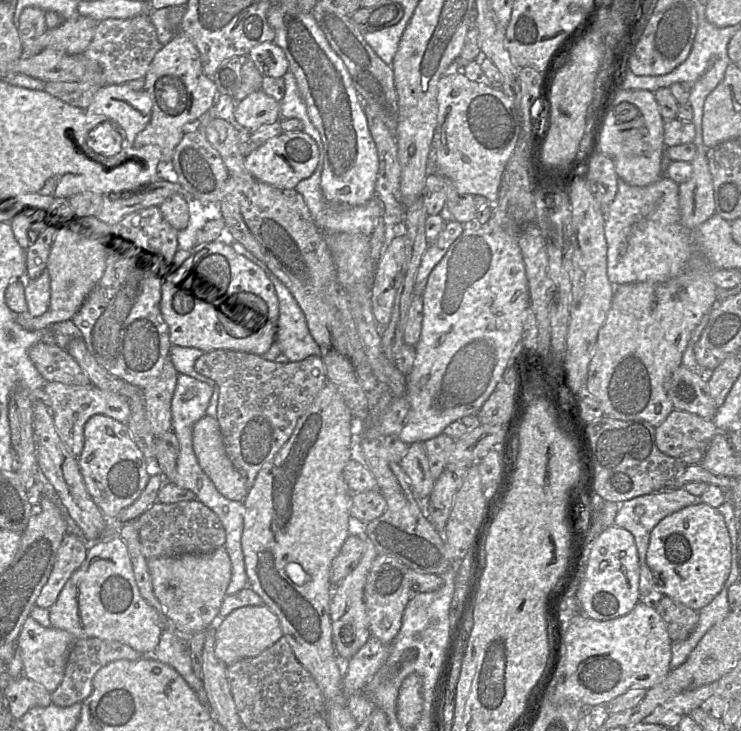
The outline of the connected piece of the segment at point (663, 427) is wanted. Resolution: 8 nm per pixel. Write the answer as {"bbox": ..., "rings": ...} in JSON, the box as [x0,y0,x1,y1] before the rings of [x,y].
{"bbox":[655,409,717,464],"rings":[[[674,409],[664,422],[655,428],[656,445],[662,453],[686,464],[701,464],[717,432],[713,420]]]}

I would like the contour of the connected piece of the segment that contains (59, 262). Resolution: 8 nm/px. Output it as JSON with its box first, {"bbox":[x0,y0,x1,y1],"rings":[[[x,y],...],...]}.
{"bbox":[16,215,111,330],"rings":[[[95,215],[75,217],[54,243],[47,270],[51,279],[51,299],[47,312],[40,317],[18,314],[16,321],[28,330],[44,330],[50,326],[72,321],[84,302],[102,279],[107,268],[108,242],[111,225]]]}

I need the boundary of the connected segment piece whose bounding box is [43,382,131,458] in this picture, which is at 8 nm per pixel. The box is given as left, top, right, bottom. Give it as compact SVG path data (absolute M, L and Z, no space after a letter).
M48 382L44 389L45 401L48 404L57 433L68 451L78 458L84 445L84 427L95 415L105 415L121 423L127 423L131 414L129 401L123 396L101 390L94 385L65 385L59 382Z

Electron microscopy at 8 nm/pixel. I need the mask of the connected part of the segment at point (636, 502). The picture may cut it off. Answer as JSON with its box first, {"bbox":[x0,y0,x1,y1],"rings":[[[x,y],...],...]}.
{"bbox":[614,487,702,567],"rings":[[[684,487],[664,488],[647,495],[637,496],[621,504],[615,517],[614,526],[624,528],[632,533],[635,539],[640,567],[648,567],[646,554],[649,546],[650,534],[653,528],[666,516],[679,511],[687,506],[702,502],[700,496],[689,493]]]}

